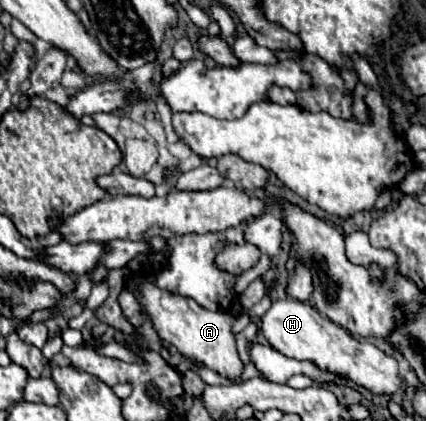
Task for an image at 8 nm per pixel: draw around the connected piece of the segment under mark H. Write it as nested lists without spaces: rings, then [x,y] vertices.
[[[277,299],[271,303],[269,311],[261,317],[261,331],[273,349],[283,353],[285,357],[313,361],[321,365],[321,369],[329,369],[331,373],[341,373],[343,377],[355,381],[357,385],[381,395],[403,395],[405,383],[399,377],[399,365],[393,357],[385,355],[371,343],[361,343],[353,339],[345,329],[331,323],[327,317],[321,317],[317,309],[309,303],[293,301],[293,299]]]

